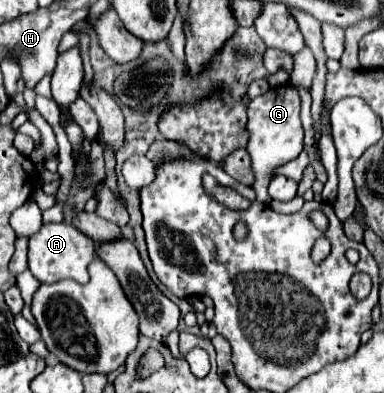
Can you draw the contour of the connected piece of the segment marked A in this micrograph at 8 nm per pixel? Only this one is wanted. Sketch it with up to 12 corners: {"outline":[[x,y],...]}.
{"outline":[[67,223],[29,237],[41,283],[87,283],[95,243]]}

